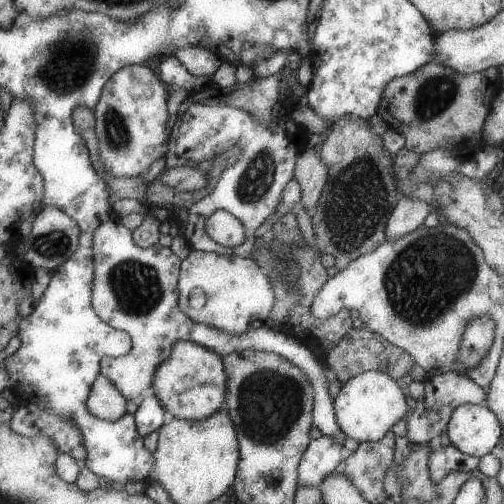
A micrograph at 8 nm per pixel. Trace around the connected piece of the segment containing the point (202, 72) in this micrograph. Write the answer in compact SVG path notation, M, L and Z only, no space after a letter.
M179 47L172 55L178 58L193 76L212 76L222 63L217 54L201 47Z

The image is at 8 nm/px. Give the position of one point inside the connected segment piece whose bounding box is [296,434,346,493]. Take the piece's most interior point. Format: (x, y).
(321, 456)

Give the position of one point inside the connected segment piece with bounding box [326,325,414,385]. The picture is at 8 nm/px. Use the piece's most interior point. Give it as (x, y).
(358, 350)

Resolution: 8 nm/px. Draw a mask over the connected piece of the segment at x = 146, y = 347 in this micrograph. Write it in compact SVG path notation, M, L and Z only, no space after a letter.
M113 215L94 230L94 284L91 306L104 323L127 332L132 340L131 352L118 357L103 356L100 368L126 400L132 400L141 390L152 386L155 369L169 356L174 342L189 338L193 321L177 308L177 274L181 274L179 260L169 247L162 247L158 242L147 248L138 247L133 243L131 231L123 226L120 217Z

